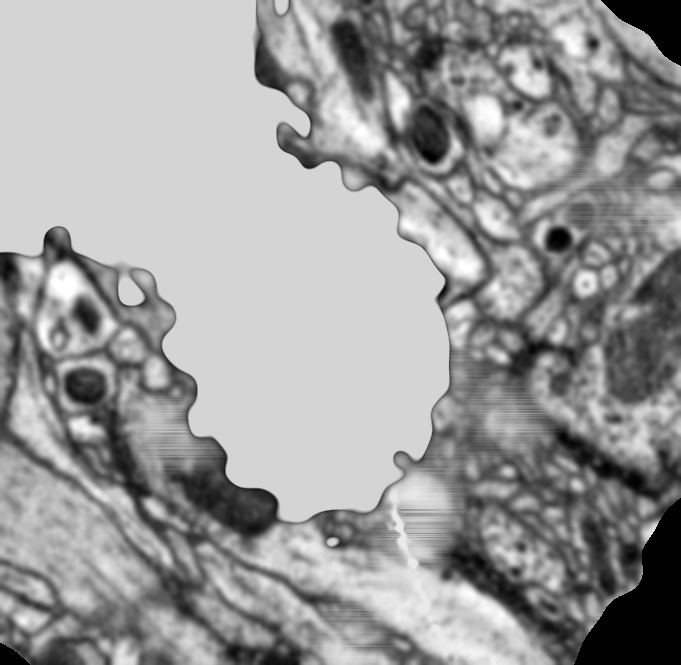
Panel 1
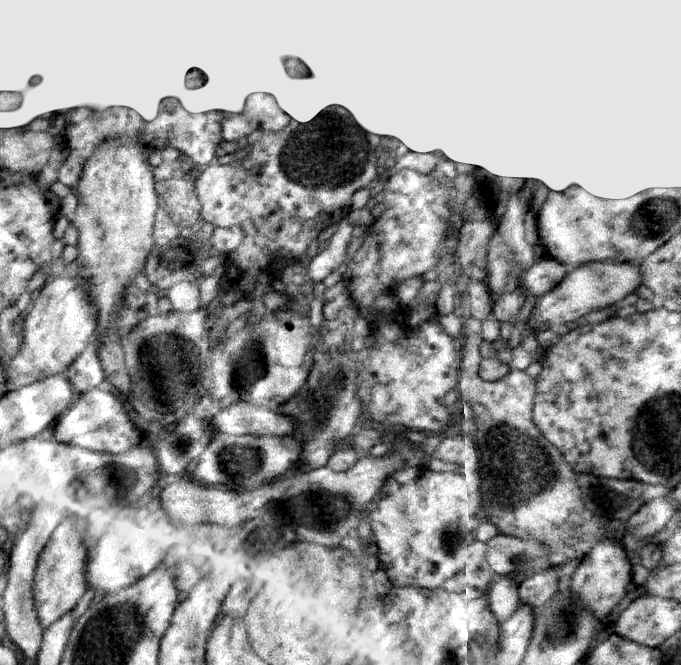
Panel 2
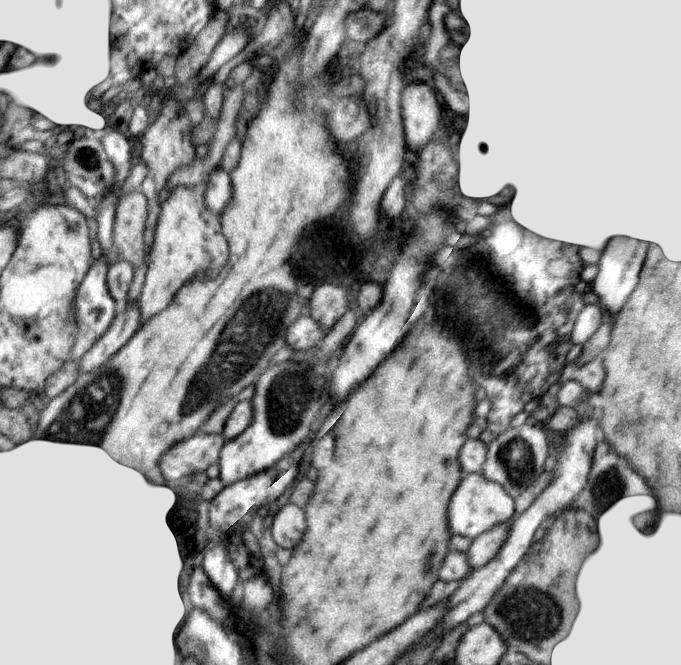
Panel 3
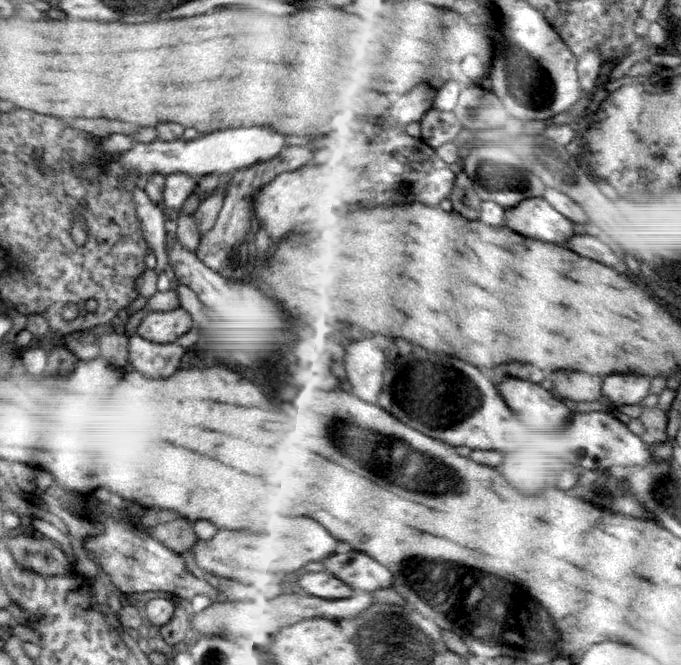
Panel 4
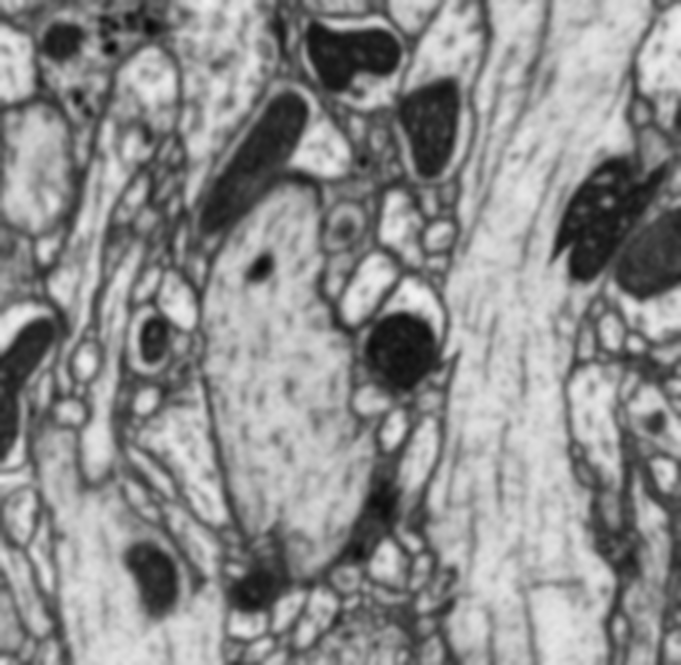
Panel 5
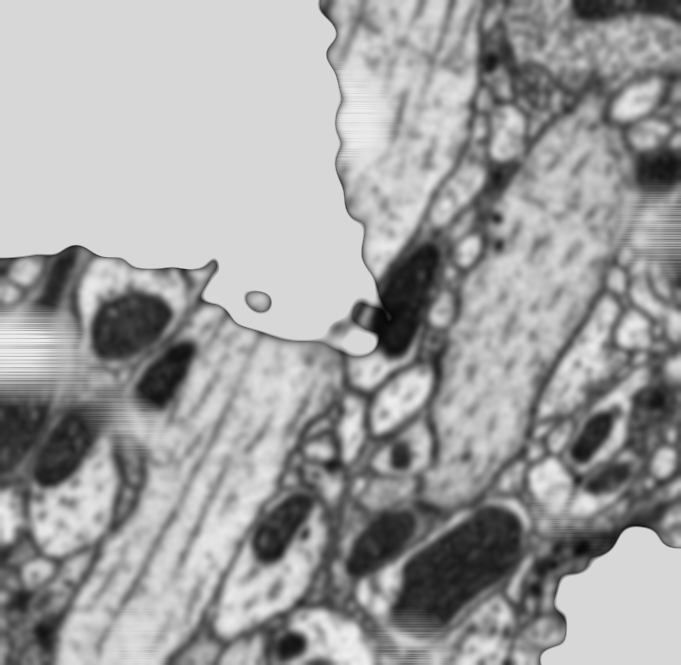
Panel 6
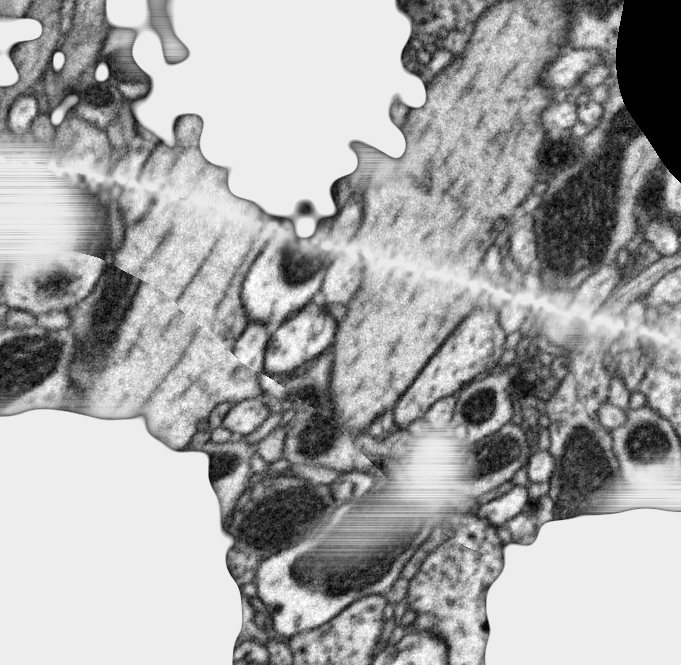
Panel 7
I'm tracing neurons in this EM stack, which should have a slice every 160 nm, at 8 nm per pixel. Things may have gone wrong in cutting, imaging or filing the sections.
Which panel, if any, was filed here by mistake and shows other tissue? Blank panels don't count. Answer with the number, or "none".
2

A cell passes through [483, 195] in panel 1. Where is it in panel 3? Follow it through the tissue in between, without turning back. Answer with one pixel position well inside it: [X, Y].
[132, 217]

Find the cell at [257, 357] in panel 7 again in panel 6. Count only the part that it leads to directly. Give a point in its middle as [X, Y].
[351, 431]

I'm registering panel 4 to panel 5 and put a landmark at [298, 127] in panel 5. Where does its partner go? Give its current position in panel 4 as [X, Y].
[658, 335]

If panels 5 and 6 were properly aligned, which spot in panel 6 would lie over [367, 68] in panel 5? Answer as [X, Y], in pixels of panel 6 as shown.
[308, 632]

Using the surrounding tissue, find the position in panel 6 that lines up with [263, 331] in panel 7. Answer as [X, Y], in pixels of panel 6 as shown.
[380, 370]

